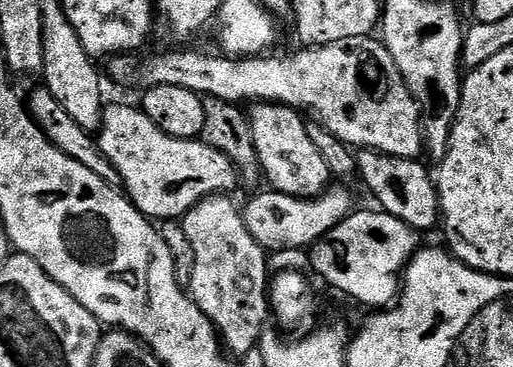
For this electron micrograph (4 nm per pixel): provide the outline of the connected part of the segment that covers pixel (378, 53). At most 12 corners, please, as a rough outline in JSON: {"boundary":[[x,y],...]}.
{"boundary":[[378,37],[288,58],[171,50],[106,63],[127,86],[308,112],[359,150],[424,153]]}

